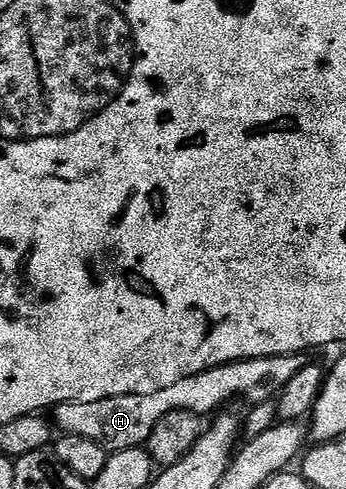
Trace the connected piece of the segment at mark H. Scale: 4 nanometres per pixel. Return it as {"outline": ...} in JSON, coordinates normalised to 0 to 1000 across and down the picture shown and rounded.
{"outline":[[[867,724],[763,728],[751,736],[685,736],[679,744],[645,744],[584,765],[526,773],[526,781],[503,781],[503,789],[480,789],[480,798],[457,798],[445,806],[364,806],[295,814],[257,826],[165,826],[156,836],[156,867],[176,885],[225,888],[237,896],[260,896],[260,904],[283,904],[315,928],[413,916],[425,910],[434,888],[445,888],[445,871],[457,871],[457,863],[468,863],[480,847],[538,838],[601,855],[633,845],[668,818],[682,818],[691,810],[717,818],[720,828],[754,826],[806,812],[838,773],[850,773],[850,765],[861,765],[861,757],[873,757],[882,742],[882,730]]]}

